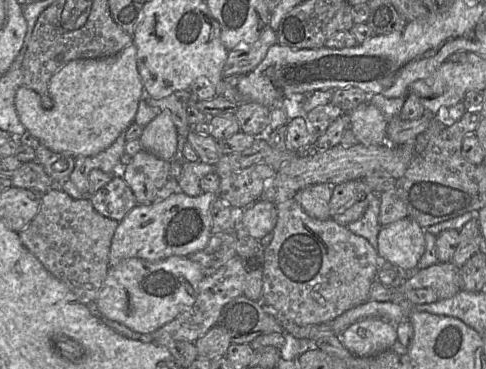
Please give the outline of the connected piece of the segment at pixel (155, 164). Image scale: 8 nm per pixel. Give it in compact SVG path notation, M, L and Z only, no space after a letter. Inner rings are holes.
M142 149L118 171L132 189L138 204L152 204L158 191L170 178L171 162Z

